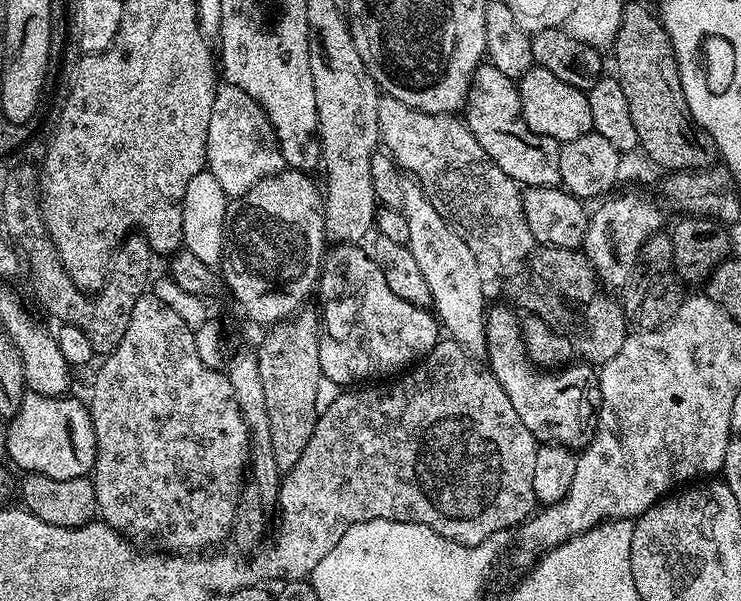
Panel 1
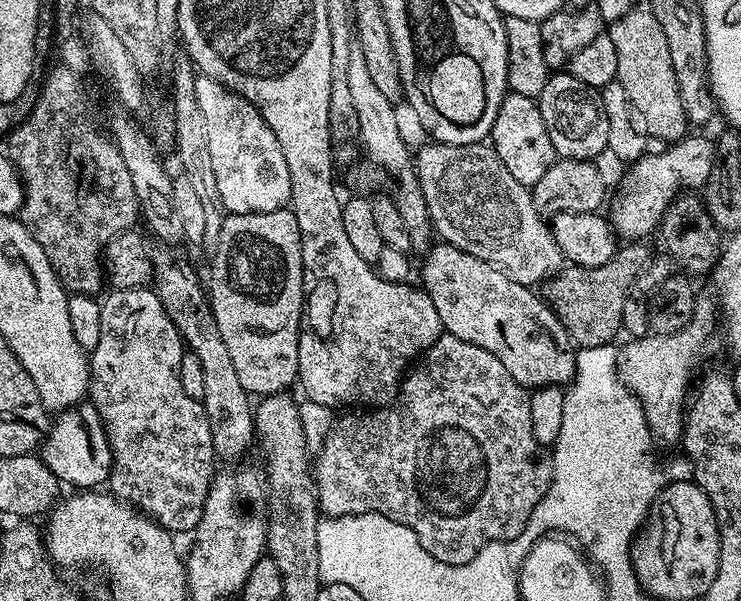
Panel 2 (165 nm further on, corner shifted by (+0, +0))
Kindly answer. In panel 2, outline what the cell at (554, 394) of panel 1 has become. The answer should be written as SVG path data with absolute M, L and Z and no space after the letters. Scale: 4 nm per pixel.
M433 243L426 255L420 272L424 279L422 287L430 302L434 302L441 329L447 335L490 350L523 388L535 390L571 384L576 376L574 341L529 285L506 278L490 262L447 243Z

